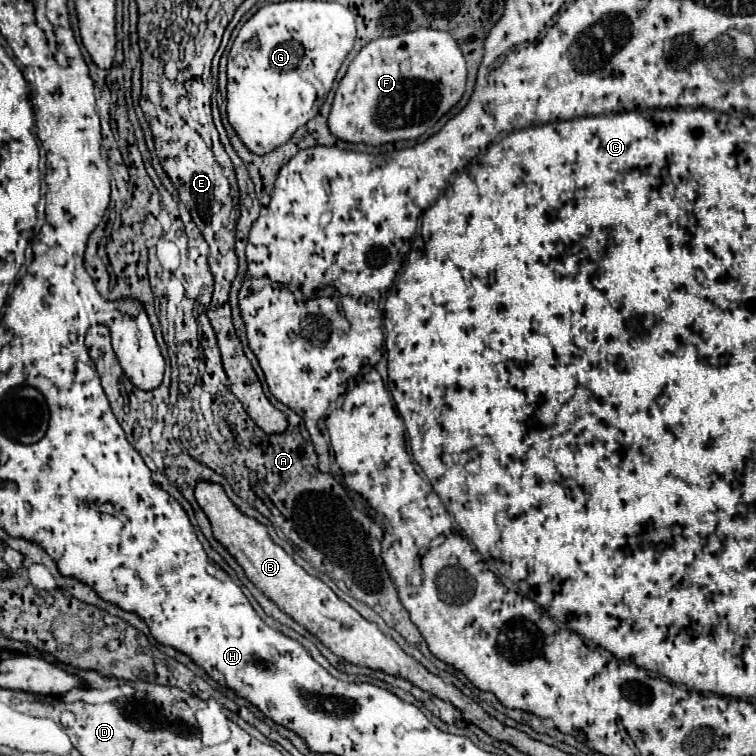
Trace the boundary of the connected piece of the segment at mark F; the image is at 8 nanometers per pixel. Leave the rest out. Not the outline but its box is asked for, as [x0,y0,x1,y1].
[329,28,465,144]

